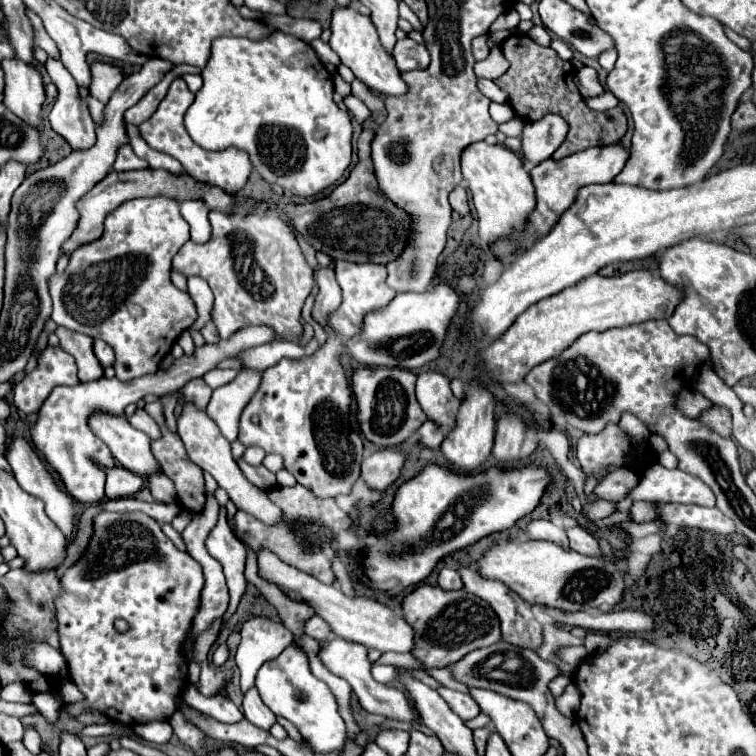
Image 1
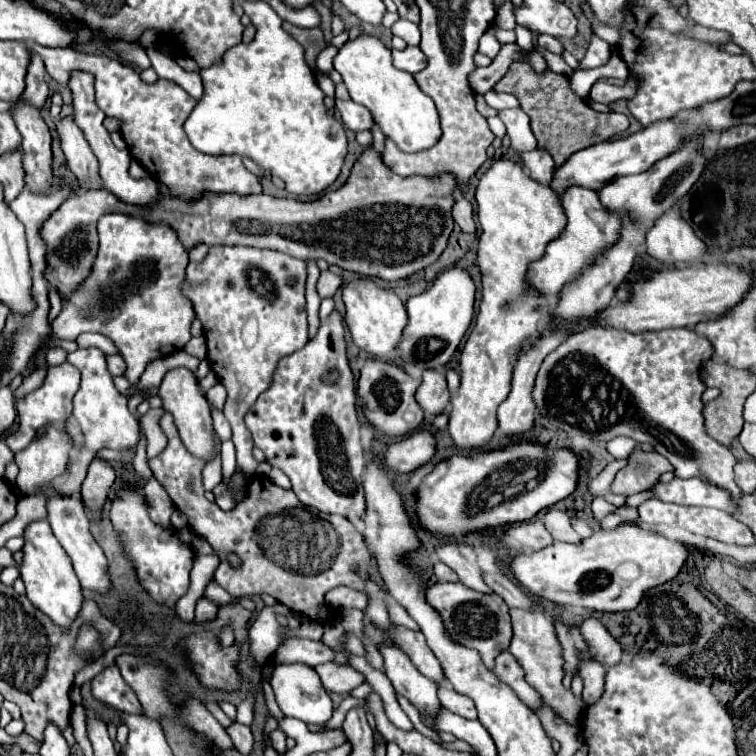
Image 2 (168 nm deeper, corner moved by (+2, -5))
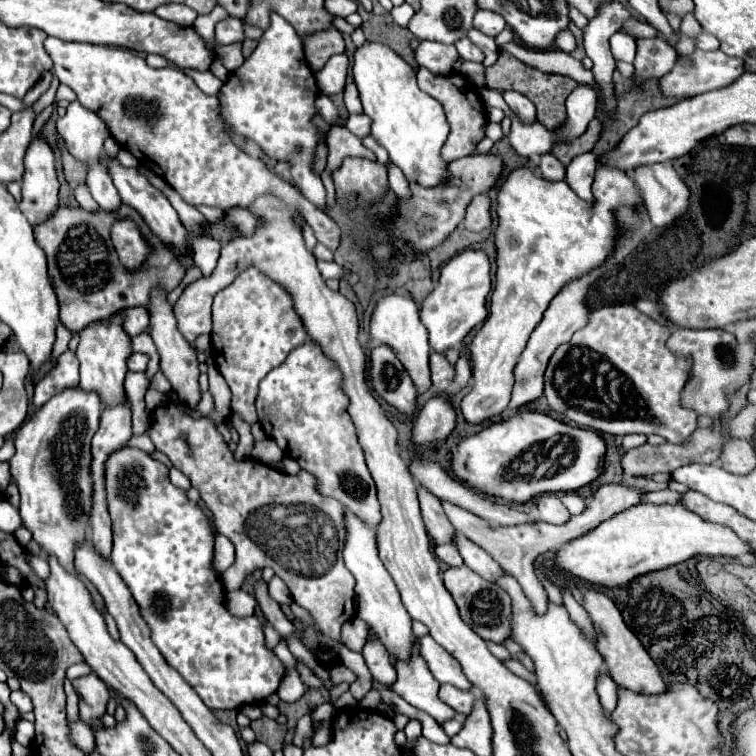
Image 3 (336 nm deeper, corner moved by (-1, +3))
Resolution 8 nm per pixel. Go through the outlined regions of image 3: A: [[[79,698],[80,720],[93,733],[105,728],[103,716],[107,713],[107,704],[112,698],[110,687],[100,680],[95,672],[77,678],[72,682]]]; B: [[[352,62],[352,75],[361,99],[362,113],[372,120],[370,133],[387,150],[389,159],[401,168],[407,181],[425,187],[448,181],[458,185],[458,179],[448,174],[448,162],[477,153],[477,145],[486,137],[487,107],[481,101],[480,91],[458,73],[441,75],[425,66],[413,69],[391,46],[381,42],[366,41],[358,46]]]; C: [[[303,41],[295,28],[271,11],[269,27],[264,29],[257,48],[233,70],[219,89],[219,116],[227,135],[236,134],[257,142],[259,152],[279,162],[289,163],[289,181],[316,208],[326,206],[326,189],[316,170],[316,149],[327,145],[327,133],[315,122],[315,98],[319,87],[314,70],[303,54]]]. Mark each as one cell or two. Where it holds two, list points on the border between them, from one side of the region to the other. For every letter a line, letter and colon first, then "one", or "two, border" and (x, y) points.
A: one
B: two, border (416, 69), (418, 85), (434, 97), (445, 112), (449, 133), (439, 154), (448, 161)
C: one

